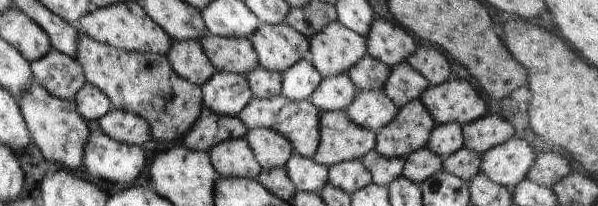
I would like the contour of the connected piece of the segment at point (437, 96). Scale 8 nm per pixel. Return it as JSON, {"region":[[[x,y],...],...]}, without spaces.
{"region":[[[454,76],[443,84],[428,86],[419,99],[436,125],[456,122],[463,126],[488,113],[485,102],[473,86],[467,80]]]}

